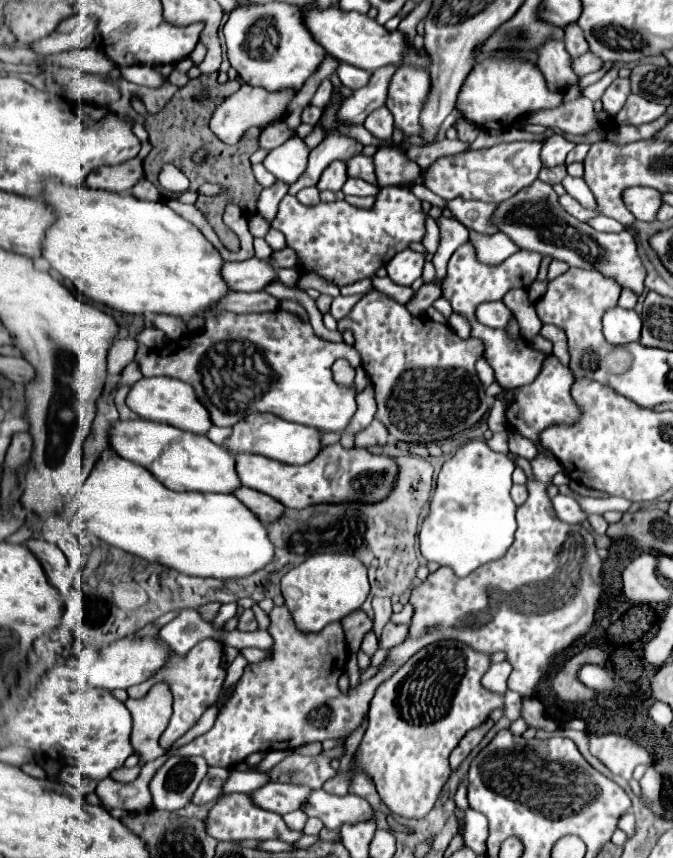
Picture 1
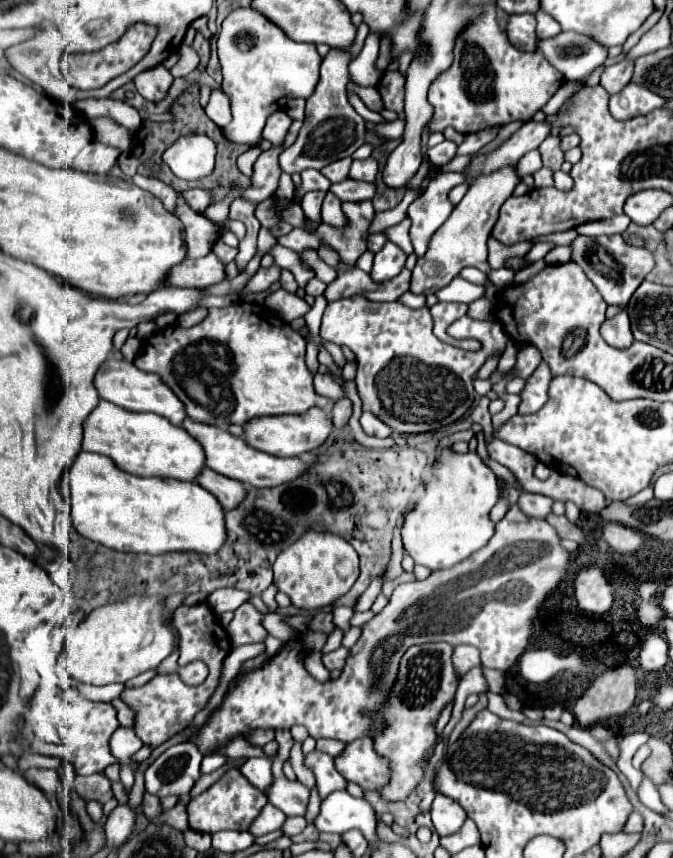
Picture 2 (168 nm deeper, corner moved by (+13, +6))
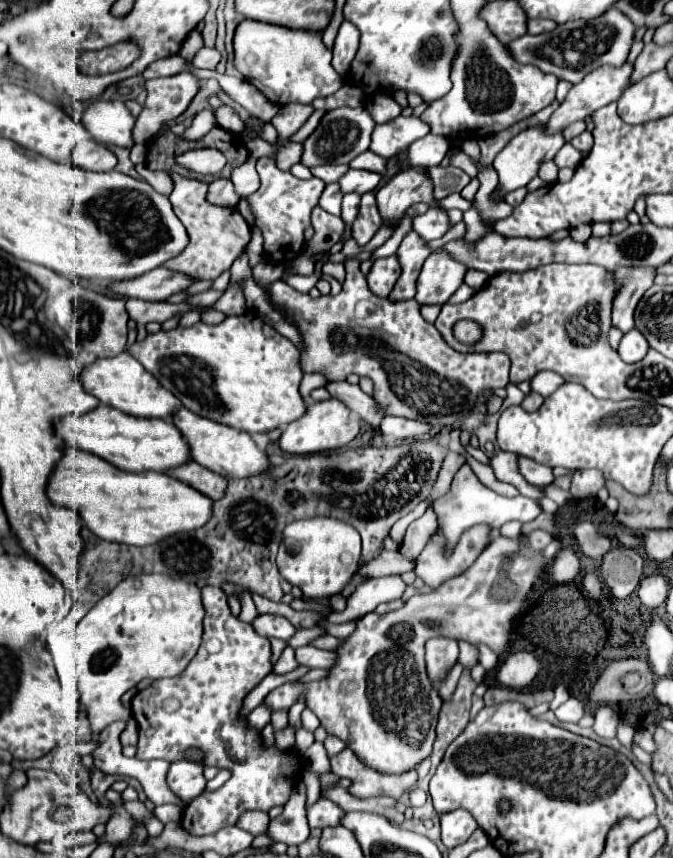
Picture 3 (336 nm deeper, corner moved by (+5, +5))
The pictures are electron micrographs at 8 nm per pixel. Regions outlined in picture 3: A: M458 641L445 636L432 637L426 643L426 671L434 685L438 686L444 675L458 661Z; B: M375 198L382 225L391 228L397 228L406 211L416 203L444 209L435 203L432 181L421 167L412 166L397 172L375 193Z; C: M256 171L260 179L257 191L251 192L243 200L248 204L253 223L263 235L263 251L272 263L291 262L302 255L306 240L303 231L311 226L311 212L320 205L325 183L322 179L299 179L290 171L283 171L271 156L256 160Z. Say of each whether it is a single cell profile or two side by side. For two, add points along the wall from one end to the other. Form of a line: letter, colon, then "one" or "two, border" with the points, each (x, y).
A: one
B: one
C: one

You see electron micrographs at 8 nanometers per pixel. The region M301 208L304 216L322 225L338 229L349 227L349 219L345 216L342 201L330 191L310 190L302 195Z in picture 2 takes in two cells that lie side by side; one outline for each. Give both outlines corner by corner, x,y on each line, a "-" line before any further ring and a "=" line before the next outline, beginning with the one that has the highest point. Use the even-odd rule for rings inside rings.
310,190
306,194
302,195
301,208
304,212
304,216
310,218
311,221
320,223
320,213
322,208
322,202
327,194
327,191
323,190
=
327,191
322,202
320,223
338,229
349,227
349,219
343,212
342,201
339,201
339,198
330,191

